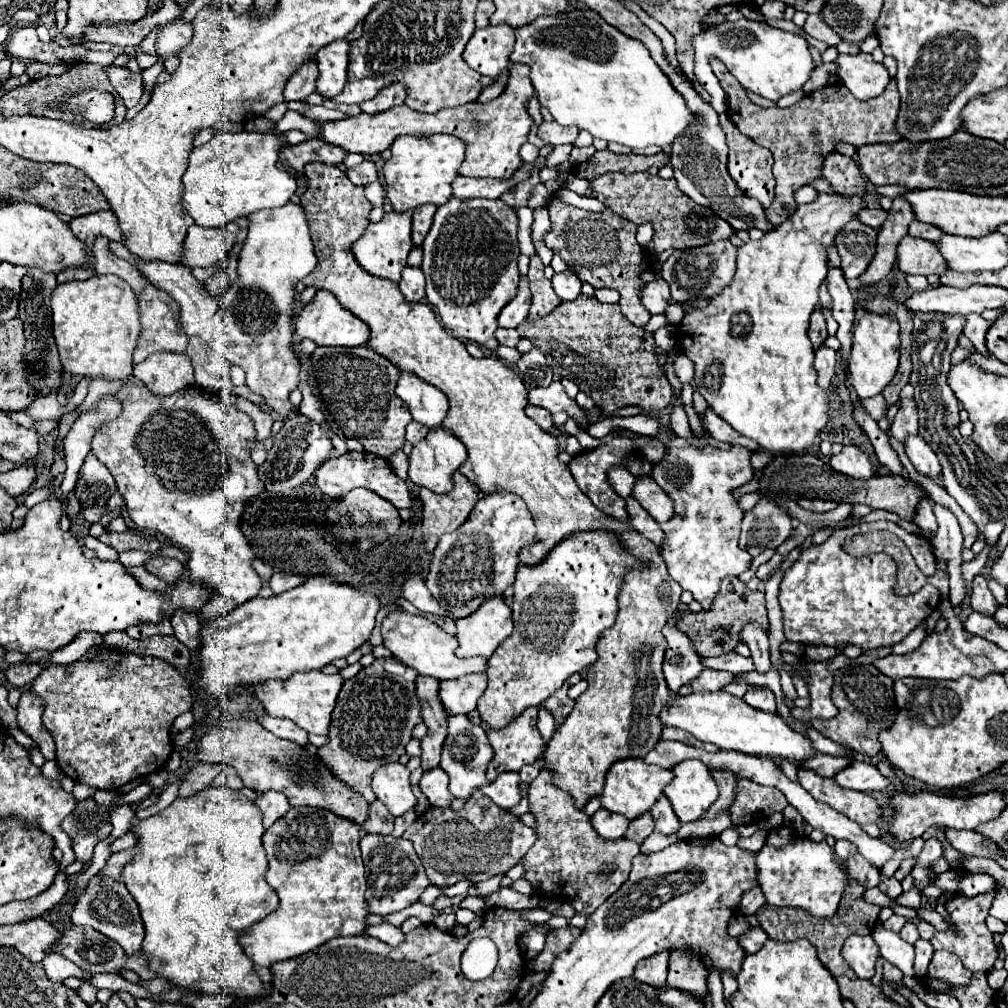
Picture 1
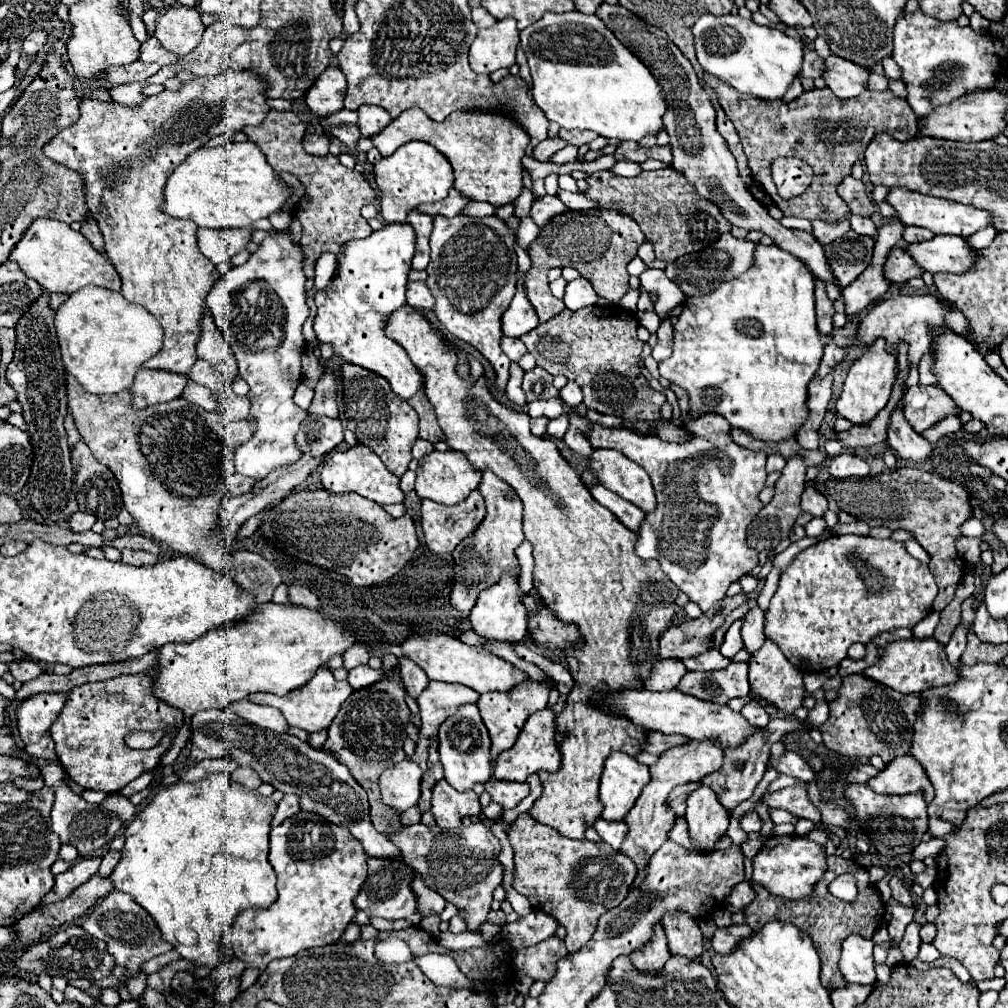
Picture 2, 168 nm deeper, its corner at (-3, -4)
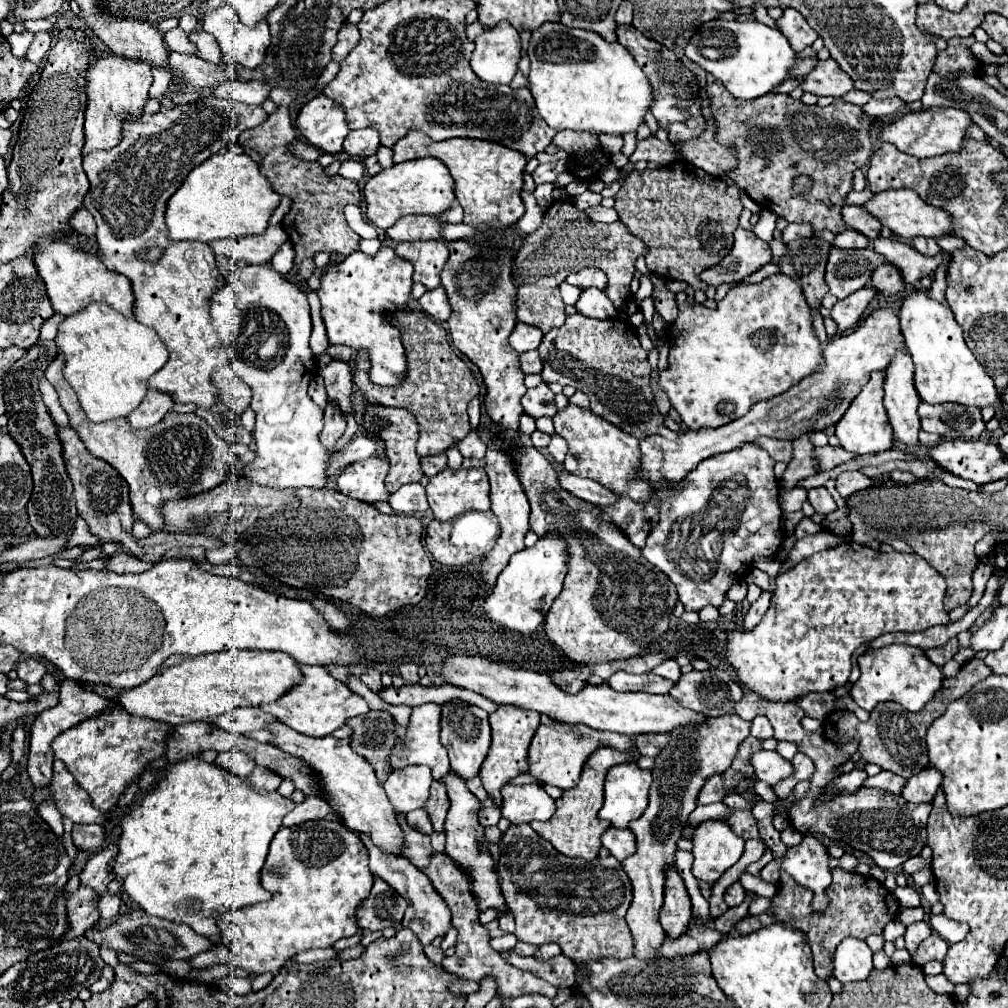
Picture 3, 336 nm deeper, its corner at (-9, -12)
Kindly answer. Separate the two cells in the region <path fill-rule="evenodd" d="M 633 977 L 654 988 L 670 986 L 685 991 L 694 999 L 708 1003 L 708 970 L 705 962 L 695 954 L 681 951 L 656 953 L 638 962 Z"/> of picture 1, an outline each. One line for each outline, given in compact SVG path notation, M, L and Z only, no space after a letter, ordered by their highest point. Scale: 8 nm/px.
M666 951L656 953L656 955L638 962L633 977L654 988L667 986L669 959L670 954Z
M670 952L667 986L693 995L694 999L708 1003L708 970L705 962L695 954Z

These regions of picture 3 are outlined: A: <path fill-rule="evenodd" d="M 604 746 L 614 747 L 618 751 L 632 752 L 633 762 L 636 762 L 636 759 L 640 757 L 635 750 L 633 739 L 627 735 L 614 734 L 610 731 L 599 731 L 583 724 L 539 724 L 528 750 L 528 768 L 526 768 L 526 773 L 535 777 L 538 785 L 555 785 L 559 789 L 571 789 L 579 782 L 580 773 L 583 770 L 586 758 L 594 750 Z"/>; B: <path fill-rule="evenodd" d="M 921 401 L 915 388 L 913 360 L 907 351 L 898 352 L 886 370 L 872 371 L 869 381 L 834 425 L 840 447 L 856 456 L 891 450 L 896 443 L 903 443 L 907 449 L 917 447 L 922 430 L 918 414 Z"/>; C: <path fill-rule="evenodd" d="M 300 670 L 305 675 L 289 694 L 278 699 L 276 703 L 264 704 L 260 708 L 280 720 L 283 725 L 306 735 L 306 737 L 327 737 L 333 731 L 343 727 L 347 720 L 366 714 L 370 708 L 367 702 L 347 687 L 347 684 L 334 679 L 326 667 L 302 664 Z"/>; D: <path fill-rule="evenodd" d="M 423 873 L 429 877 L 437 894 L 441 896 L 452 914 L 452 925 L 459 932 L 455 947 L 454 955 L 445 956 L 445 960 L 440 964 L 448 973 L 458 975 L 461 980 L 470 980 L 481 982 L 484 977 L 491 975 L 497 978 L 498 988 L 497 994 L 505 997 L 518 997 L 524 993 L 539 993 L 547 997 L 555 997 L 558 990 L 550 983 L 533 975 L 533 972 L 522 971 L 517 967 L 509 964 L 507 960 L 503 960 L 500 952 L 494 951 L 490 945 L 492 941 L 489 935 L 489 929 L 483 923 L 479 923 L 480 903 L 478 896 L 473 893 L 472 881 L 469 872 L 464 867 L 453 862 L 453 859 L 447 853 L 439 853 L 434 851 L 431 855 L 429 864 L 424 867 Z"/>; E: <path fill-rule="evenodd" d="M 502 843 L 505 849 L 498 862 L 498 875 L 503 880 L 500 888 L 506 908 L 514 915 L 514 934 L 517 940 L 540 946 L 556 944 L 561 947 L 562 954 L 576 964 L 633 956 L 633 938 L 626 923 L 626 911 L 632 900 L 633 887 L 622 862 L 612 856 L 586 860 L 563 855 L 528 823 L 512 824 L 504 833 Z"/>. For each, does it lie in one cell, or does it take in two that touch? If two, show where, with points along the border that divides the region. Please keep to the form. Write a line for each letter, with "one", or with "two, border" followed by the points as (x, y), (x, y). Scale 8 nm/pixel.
A: one
B: two, border (885, 370), (883, 405), (895, 443)
C: one
D: one
E: one

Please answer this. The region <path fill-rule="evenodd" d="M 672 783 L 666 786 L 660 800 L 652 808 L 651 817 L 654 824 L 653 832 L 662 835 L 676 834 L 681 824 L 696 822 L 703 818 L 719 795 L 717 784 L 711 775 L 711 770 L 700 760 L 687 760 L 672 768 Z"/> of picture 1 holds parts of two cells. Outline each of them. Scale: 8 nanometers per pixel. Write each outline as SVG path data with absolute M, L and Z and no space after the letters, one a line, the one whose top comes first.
M687 760L672 768L672 783L663 795L670 801L678 820L696 822L703 818L719 795L711 770L700 760Z
M664 795L660 796L660 800L652 808L651 817L654 824L653 832L672 835L676 834L676 831L681 827L681 821L678 820L670 801Z

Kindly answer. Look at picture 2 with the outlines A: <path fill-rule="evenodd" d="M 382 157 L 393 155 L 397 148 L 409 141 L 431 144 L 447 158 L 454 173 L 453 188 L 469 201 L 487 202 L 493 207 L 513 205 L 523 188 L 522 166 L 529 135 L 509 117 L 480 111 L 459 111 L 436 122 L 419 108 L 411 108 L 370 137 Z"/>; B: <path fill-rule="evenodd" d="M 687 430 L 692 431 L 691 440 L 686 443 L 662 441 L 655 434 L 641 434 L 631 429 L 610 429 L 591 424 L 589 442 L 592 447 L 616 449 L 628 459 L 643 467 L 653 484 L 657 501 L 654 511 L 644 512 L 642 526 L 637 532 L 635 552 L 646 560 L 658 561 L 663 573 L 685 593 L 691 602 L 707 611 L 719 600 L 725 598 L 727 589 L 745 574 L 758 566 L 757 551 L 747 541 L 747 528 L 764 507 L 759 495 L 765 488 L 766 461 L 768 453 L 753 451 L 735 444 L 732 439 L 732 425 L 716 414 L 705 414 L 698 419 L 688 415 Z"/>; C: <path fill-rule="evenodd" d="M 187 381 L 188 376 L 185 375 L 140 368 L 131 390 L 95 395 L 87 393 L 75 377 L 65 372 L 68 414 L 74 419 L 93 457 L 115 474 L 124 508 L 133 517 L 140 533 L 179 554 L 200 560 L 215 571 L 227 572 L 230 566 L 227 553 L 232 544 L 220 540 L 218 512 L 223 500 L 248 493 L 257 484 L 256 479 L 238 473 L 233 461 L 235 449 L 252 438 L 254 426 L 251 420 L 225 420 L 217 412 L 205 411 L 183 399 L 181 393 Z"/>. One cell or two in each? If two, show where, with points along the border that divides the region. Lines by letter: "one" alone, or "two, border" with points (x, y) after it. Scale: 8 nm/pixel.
A: one
B: one
C: two, border (130, 390), (130, 403), (136, 409), (180, 397)

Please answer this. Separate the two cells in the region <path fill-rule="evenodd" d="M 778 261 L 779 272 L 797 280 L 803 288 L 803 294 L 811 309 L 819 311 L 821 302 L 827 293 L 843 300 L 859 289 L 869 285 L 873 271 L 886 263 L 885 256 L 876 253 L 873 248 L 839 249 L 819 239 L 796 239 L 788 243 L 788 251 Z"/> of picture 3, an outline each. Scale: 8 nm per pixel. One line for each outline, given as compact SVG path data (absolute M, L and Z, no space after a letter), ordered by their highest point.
M796 239L788 243L788 251L778 261L779 272L797 280L811 309L819 311L825 295L830 292L824 279L832 244L819 239Z
M832 245L828 255L824 279L830 293L843 300L869 285L873 271L886 263L885 256L873 248L839 249Z

